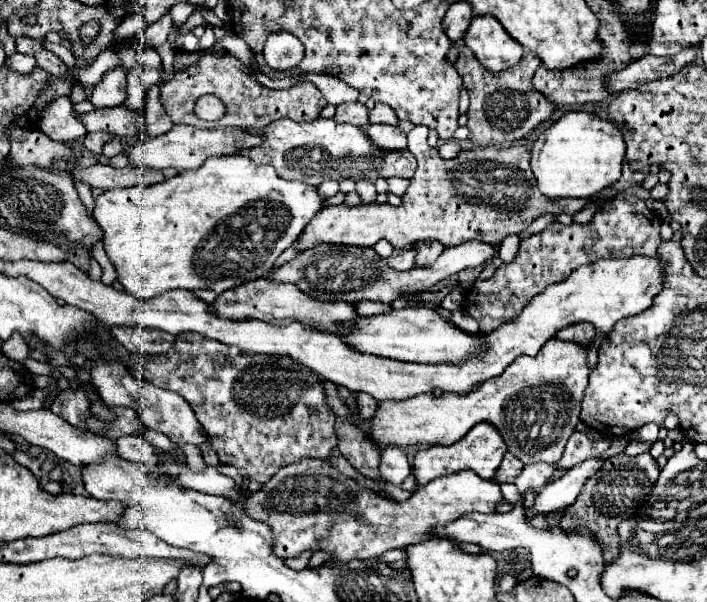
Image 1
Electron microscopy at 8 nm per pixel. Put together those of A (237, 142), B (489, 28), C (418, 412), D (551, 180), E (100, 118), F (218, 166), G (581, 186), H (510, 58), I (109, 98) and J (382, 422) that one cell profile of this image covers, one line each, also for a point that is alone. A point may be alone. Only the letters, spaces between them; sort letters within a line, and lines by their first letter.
A
B H
C J
D G
E
F
I

